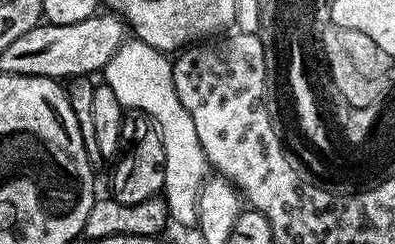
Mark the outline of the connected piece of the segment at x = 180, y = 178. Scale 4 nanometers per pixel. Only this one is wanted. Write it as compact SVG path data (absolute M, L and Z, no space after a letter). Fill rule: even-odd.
M125 40L118 52L110 56L103 72L106 84L114 92L114 96L118 96L121 106L129 111L140 110L136 112L143 112L151 118L160 131L164 153L162 197L168 205L168 217L180 226L195 227L200 189L204 187L210 167L202 152L202 144L198 144L194 120L190 120L190 114L186 112L186 108L182 108L182 102L176 95L169 55L139 40Z

